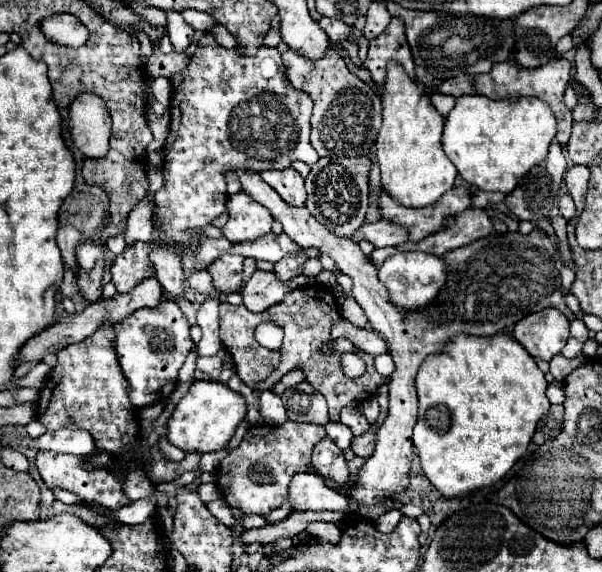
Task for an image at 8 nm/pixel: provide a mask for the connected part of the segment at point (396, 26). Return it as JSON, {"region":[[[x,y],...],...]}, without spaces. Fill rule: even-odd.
{"region":[[[392,18],[388,28],[380,36],[370,40],[370,46],[368,46],[368,58],[364,60],[364,66],[370,70],[372,80],[378,86],[384,86],[386,70],[388,70],[386,66],[390,62],[400,64],[410,78],[416,78],[414,58],[410,54],[410,46],[406,42],[404,26],[400,18]]]}

